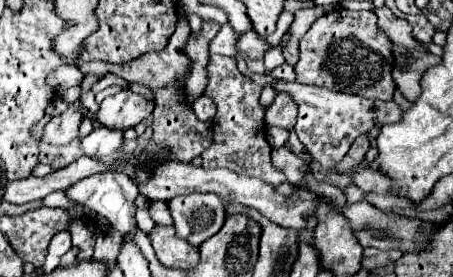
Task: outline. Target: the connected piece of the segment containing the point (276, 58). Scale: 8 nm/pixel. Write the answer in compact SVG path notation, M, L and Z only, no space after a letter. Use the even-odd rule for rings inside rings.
M286 33L278 46L269 49L269 51L265 53L264 66L267 72L271 72L276 67L281 66L283 63L285 63L285 59L283 57L283 49L286 46L288 38L289 34Z

